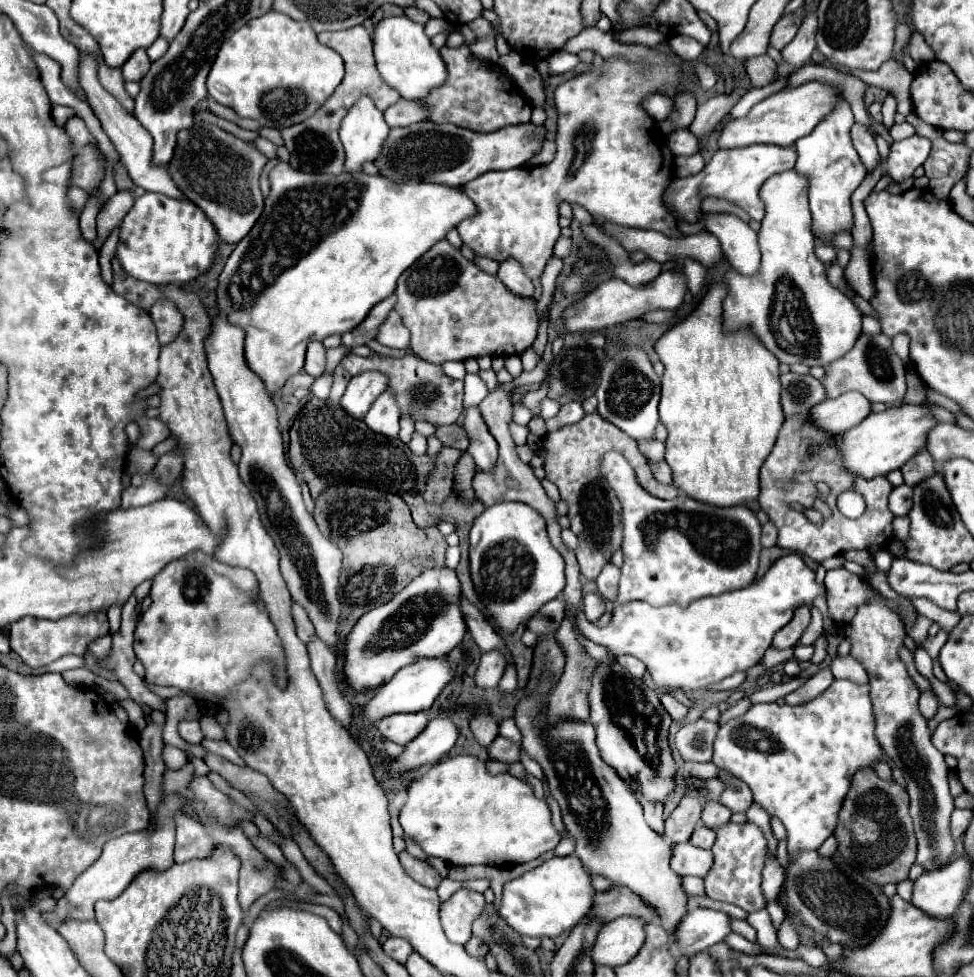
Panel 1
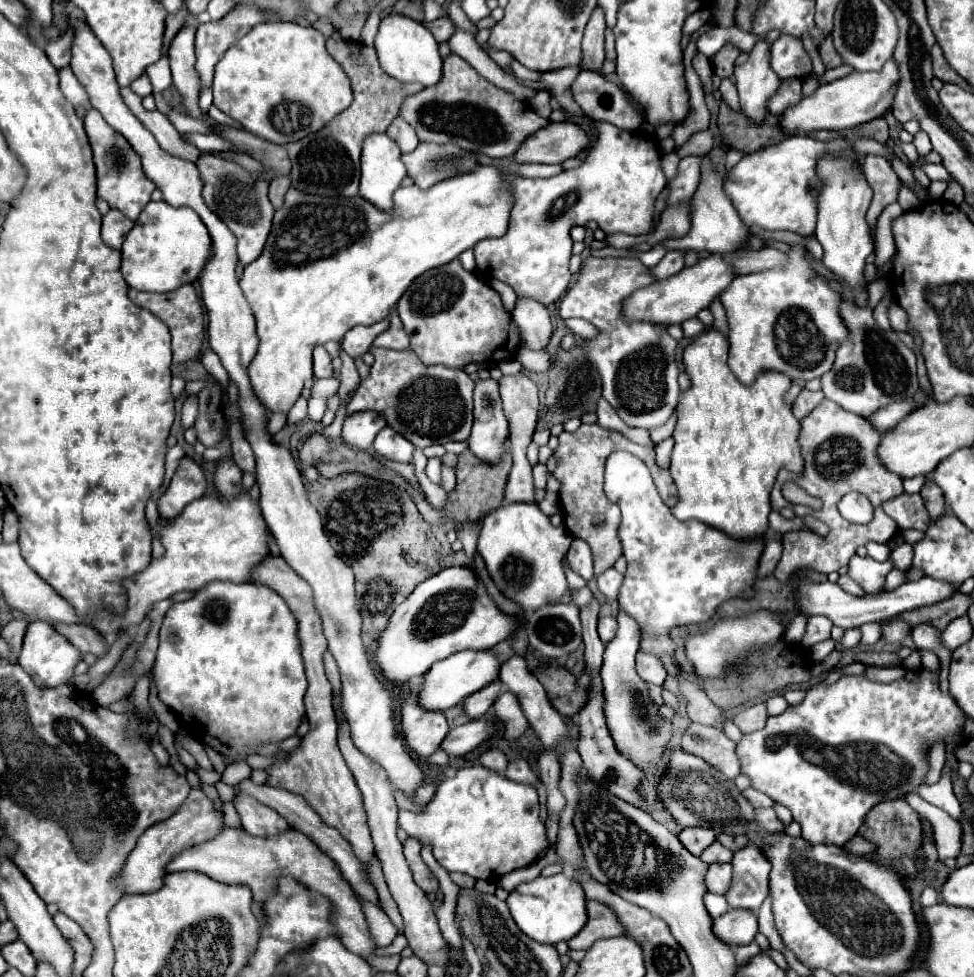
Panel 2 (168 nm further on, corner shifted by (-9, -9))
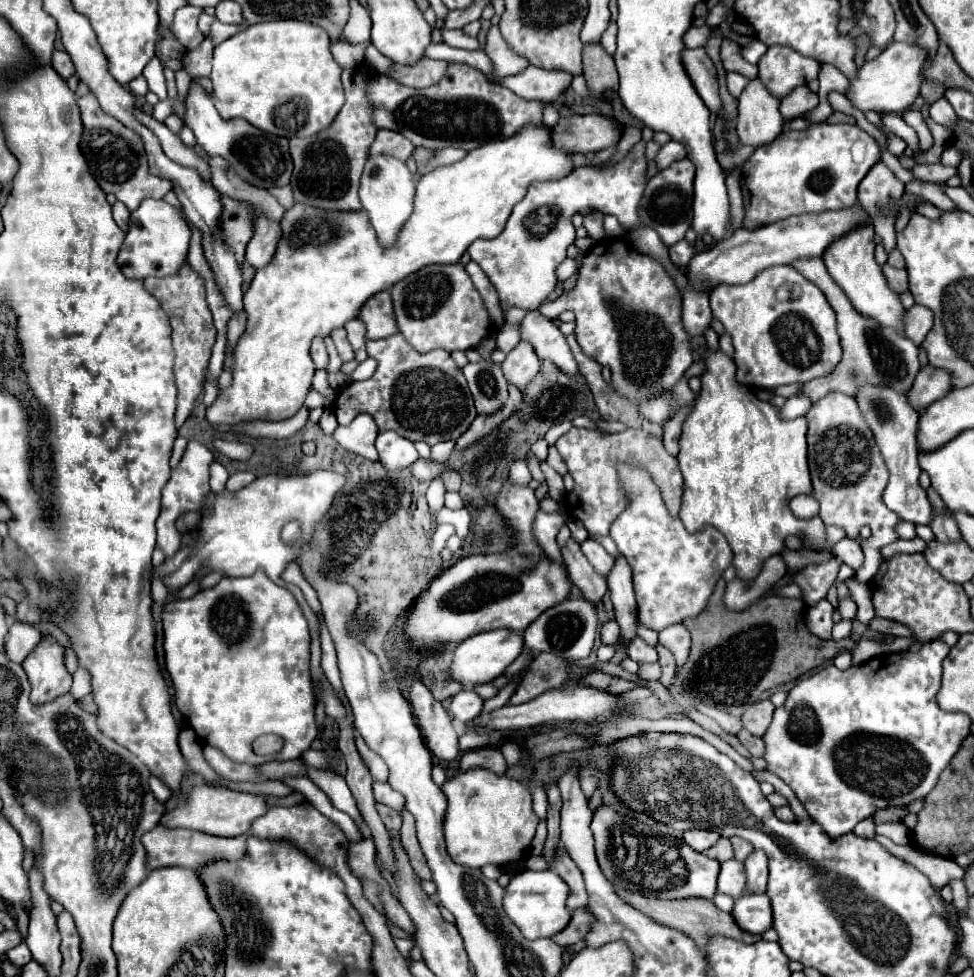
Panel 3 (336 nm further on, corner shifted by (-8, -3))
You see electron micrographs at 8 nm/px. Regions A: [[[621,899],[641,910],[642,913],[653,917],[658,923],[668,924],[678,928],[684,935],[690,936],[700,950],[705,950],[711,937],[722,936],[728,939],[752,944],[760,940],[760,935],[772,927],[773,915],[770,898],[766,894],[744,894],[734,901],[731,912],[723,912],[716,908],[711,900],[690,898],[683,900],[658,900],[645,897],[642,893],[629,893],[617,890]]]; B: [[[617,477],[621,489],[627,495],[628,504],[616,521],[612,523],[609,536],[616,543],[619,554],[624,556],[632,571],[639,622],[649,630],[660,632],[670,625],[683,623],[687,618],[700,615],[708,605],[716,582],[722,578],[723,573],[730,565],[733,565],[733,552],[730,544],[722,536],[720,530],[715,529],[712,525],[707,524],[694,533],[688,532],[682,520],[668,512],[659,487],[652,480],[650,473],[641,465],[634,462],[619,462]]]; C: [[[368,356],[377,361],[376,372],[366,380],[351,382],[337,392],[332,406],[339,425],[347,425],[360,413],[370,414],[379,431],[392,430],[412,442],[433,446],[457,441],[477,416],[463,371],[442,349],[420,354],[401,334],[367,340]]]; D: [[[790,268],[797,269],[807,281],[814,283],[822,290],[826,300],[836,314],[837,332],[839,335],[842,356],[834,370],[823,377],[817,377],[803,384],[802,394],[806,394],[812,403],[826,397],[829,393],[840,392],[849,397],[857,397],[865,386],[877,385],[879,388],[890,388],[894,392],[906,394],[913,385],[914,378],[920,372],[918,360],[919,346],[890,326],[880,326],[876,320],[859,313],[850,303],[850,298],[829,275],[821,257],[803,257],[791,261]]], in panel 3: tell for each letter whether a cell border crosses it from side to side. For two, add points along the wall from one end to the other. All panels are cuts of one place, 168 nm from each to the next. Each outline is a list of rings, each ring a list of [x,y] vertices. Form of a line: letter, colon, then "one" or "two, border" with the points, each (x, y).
A: two, border (731, 912), (731, 917), (739, 928), (759, 936)
B: one
C: one
D: one

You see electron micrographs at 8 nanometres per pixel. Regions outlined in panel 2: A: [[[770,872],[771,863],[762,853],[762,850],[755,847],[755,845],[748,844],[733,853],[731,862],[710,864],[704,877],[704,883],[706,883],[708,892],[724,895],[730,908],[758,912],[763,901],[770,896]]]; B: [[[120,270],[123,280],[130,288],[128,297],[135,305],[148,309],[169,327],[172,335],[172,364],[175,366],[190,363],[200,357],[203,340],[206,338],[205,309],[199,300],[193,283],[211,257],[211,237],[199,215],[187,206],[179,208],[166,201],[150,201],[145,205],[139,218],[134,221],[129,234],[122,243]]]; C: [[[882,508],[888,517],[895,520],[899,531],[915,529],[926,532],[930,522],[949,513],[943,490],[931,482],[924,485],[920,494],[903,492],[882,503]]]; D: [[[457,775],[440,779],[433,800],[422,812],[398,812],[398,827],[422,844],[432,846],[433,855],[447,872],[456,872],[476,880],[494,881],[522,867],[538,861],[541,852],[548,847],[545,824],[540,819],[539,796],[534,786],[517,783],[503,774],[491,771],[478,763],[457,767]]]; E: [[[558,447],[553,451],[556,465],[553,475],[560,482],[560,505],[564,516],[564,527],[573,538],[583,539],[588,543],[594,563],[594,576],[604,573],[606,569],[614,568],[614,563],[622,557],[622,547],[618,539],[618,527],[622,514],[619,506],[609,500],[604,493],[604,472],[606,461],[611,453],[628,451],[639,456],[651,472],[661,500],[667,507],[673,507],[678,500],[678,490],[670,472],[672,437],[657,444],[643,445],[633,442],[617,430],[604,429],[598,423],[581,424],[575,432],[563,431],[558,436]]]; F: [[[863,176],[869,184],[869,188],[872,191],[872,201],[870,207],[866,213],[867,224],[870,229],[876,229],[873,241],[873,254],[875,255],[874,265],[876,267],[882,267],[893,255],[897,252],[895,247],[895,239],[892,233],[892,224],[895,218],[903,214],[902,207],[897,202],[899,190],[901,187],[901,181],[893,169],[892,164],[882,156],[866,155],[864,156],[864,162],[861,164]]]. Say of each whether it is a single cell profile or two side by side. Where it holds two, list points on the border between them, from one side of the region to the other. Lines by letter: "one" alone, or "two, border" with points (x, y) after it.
A: two, border (730, 862), (732, 867), (731, 882), (724, 894)
B: two, border (192, 284), (183, 283), (165, 292), (130, 289)
C: two, border (920, 494), (926, 508), (930, 521)
D: one
E: two, border (655, 444), (655, 462), (659, 466), (669, 468)
F: two, border (896, 201), (891, 202), (880, 213), (876, 219), (875, 228)

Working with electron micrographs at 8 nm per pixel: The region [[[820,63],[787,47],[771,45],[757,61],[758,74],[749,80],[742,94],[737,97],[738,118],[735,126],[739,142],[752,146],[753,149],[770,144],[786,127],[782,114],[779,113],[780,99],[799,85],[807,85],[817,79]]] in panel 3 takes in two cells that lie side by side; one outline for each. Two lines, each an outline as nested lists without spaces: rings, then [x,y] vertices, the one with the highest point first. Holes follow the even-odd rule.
[[[771,45],[757,61],[758,74],[769,93],[782,99],[790,90],[817,79],[820,63],[787,47]]]
[[[759,76],[749,80],[737,99],[735,130],[742,144],[753,149],[770,144],[786,127],[779,113],[780,99],[769,93]]]

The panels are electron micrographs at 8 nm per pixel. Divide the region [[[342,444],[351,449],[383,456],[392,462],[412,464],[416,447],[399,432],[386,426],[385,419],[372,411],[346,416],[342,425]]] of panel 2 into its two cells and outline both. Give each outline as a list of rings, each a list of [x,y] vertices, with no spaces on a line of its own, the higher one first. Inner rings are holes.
[[[366,411],[346,416],[342,425],[341,443],[351,449],[375,455],[374,440],[383,427],[386,427],[385,419],[379,413]]]
[[[388,426],[383,427],[377,434],[373,448],[375,455],[400,464],[412,464],[416,451],[416,447],[411,442]]]

